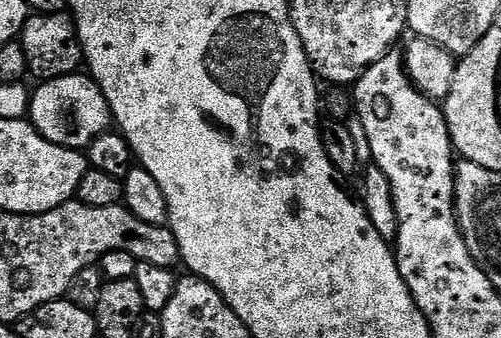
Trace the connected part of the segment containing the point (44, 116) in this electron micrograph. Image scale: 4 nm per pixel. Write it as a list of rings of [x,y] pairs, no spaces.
[[[89,75],[61,76],[41,81],[37,86],[39,88],[33,89],[30,98],[28,119],[44,138],[65,148],[86,150],[96,137],[103,136],[111,127],[110,104],[100,86]]]

